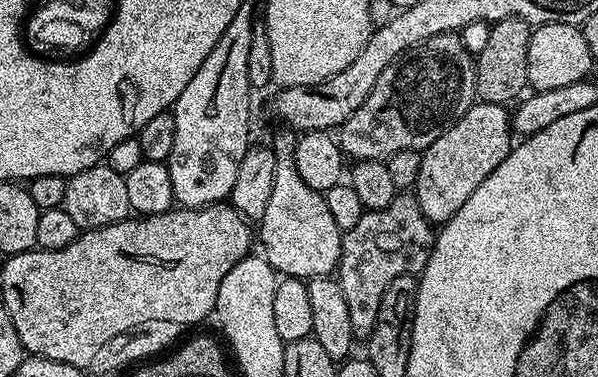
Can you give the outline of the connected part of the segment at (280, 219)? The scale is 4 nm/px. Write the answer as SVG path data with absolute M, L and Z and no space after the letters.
M287 127L280 130L270 140L270 148L274 155L276 170L274 171L274 188L270 191L269 206L258 223L258 239L262 241L262 253L277 274L287 277L298 277L303 281L314 276L329 276L335 272L340 261L342 230L331 216L323 194L310 187L298 175L298 167L294 167L294 151L297 134Z

